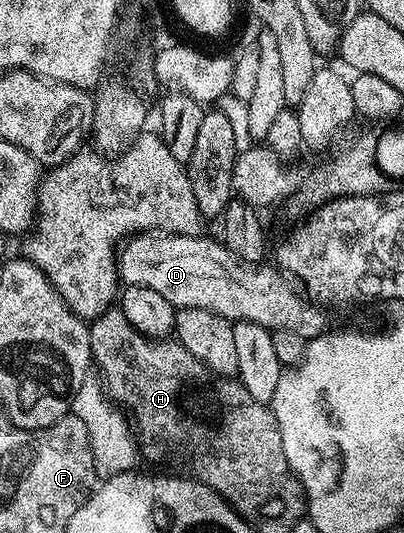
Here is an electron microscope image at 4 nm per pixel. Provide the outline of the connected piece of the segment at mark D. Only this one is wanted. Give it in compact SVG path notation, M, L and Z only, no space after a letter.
M135 234L117 253L118 279L123 285L148 286L148 290L157 290L172 302L175 310L212 310L212 314L220 314L220 318L231 322L254 322L279 333L295 332L305 338L321 336L327 331L326 316L322 313L325 311L303 298L299 289L277 267L241 263L226 249L225 243L209 240L208 236Z

